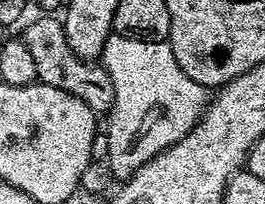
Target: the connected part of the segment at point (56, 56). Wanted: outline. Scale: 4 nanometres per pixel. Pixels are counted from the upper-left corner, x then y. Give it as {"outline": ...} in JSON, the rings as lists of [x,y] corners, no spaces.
{"outline":[[[39,16],[31,23],[28,21],[21,31],[25,48],[33,55],[37,64],[37,79],[49,84],[53,88],[61,88],[61,92],[69,92],[82,100],[97,116],[103,116],[110,111],[115,97],[113,96],[113,82],[109,80],[107,71],[98,61],[79,58],[69,48],[67,37],[63,31],[63,23],[55,16]]]}

